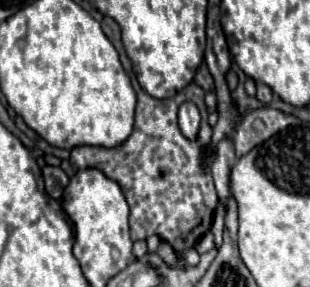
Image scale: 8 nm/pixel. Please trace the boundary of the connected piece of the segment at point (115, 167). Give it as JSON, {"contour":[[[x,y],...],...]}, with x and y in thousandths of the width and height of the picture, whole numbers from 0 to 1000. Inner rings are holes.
{"contour":[[[613,286],[568,341],[490,341],[471,314],[432,293],[445,328],[439,425],[419,481],[368,516],[323,509],[252,509],[226,530],[226,564],[252,592],[310,585],[348,620],[387,641],[406,704],[419,718],[419,808],[426,836],[471,836],[503,815],[523,843],[542,843],[561,878],[626,864],[632,843],[684,794],[690,732],[703,711],[690,627],[677,606],[645,592],[652,509],[677,495],[671,376],[658,362],[658,314]],[[619,348],[652,397],[652,481],[613,495],[574,446],[574,369]]]}

